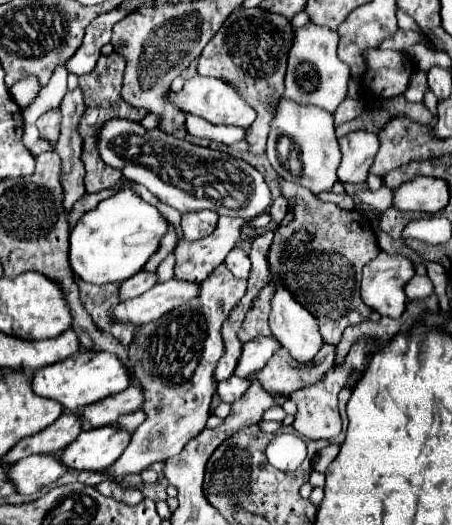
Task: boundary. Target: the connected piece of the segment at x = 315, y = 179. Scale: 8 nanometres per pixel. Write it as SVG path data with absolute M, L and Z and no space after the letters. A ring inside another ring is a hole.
M279 100L275 118L271 120L271 132L267 140L267 158L273 166L273 170L285 178L291 180L299 186L309 188L315 196L321 192L329 192L333 184L337 182L337 166L341 162L341 152L339 144L335 138L335 128L333 128L333 116L329 112L323 112L321 108L303 108L291 100ZM281 136L291 138L291 156L299 160L299 168L291 170L287 168L277 154L277 140Z

